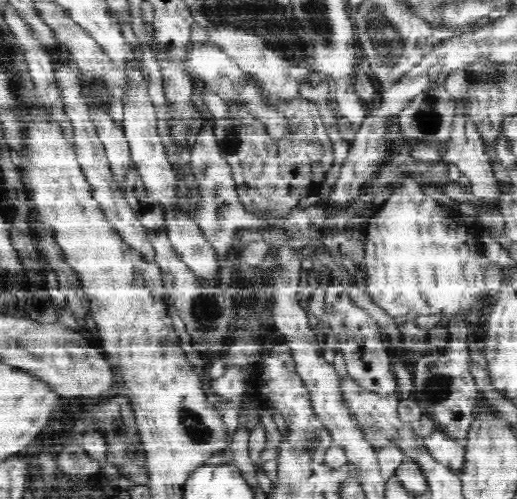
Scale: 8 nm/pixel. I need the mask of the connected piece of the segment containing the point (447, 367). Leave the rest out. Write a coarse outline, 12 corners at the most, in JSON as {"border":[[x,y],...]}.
{"border":[[466,323],[448,348],[414,366],[418,404],[466,440],[481,402]]}

